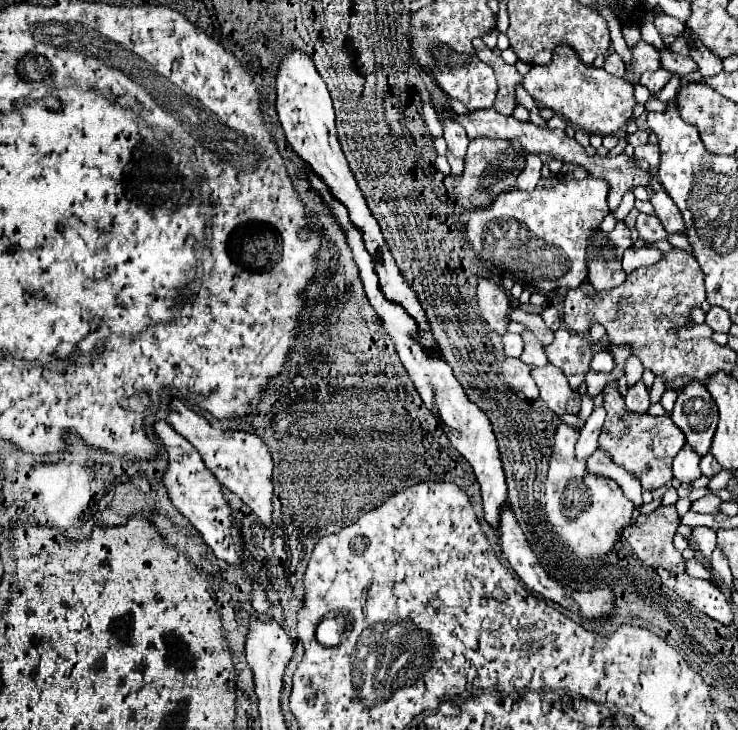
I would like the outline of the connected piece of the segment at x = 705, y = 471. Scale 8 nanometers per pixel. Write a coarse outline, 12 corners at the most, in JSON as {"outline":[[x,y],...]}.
{"outline":[[712,453],[700,461],[702,475],[714,477],[722,467]]}

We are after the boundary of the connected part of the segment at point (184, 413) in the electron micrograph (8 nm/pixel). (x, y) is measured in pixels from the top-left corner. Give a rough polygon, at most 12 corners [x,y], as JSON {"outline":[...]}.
{"outline":[[180,399],[168,423],[268,527],[272,457],[262,439],[216,429]]}

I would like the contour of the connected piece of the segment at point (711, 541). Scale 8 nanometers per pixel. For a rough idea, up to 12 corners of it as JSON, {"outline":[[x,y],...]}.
{"outline":[[692,527],[692,541],[700,555],[710,561],[716,549],[716,531]]}

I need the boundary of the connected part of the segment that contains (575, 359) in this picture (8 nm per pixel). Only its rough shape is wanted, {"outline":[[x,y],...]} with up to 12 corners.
{"outline":[[558,329],[544,347],[578,391],[586,379],[590,347],[584,335]]}

